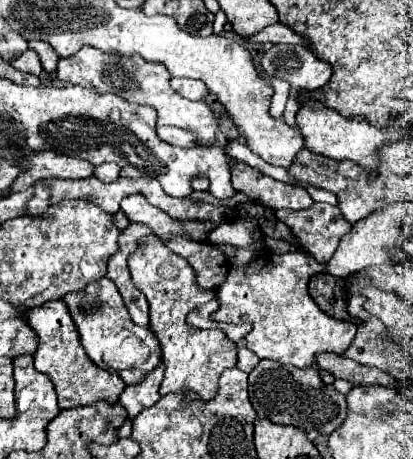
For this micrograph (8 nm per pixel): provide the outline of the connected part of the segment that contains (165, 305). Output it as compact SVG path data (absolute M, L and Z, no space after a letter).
M144 236L128 258L128 270L134 286L138 286L150 304L150 330L156 334L166 362L160 394L192 390L202 400L210 400L218 392L218 378L224 368L236 366L238 346L226 338L222 330L198 330L186 324L186 316L200 304L210 302L216 290L202 290L196 284L194 268L174 254L158 236Z

